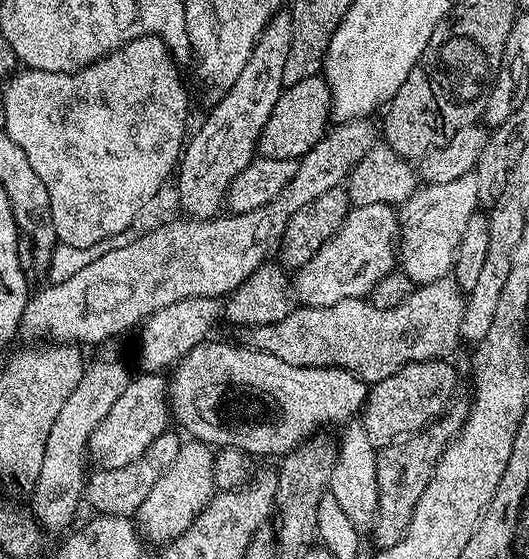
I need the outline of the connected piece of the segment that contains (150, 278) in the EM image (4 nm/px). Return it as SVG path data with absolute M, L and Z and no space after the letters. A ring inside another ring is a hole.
M370 119L345 120L328 127L317 146L299 157L293 178L285 186L283 194L257 210L220 214L210 218L171 220L144 236L143 233L136 235L135 240L129 242L129 246L121 246L117 250L101 254L101 258L89 262L89 266L82 268L78 274L73 274L73 278L65 278L65 282L60 284L48 283L47 288L41 289L36 296L34 293L28 299L23 315L22 335L27 335L31 342L38 341L35 339L41 337L41 340L76 346L99 344L106 336L115 336L118 332L142 325L147 317L165 306L173 306L173 302L181 302L194 296L221 298L234 292L263 267L270 257L267 255L270 252L272 255L273 249L282 241L287 223L293 218L293 214L297 214L301 206L313 202L313 198L321 198L325 190L340 187L353 166L357 166L357 162L361 162L361 158L369 154L369 150L377 142L377 128L371 123Z

